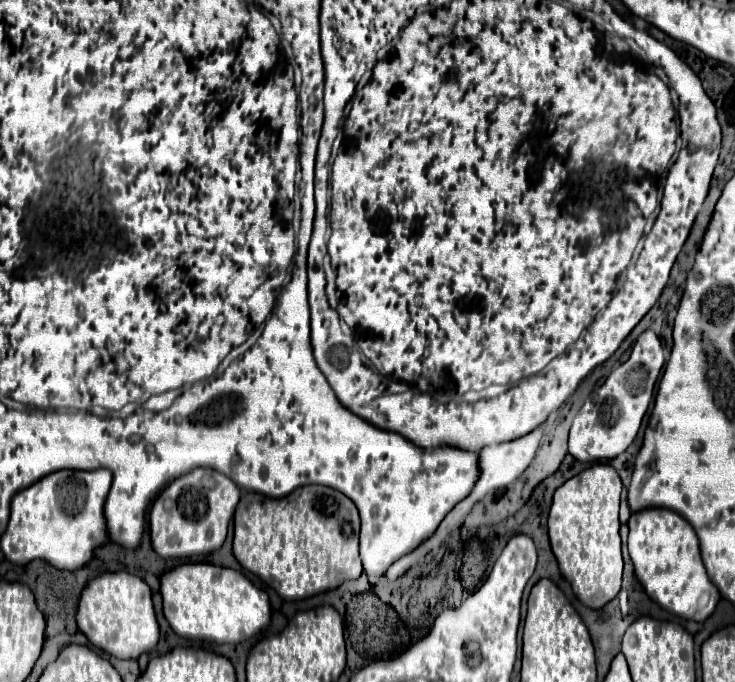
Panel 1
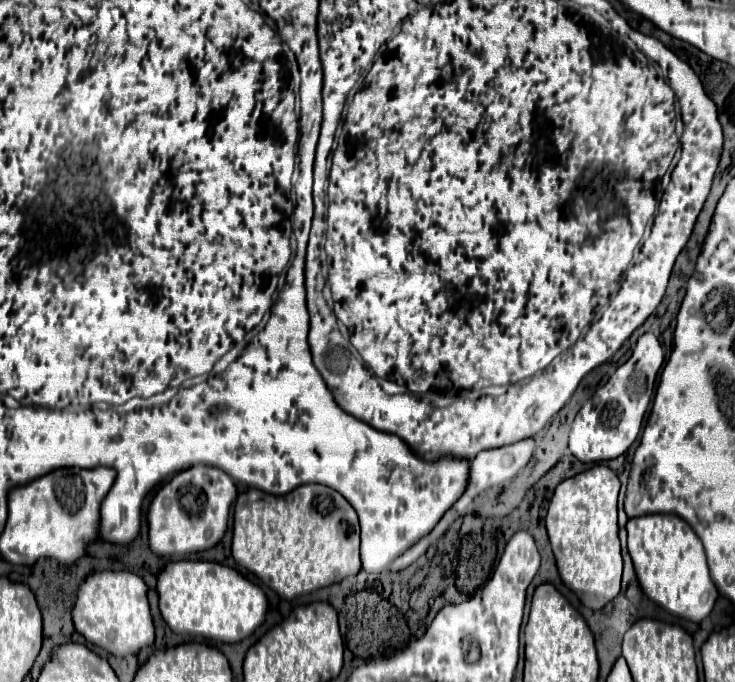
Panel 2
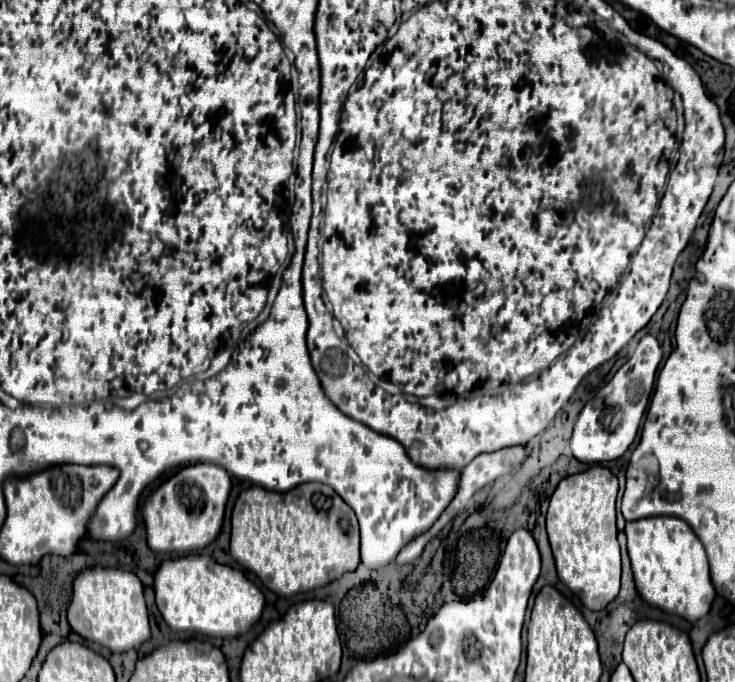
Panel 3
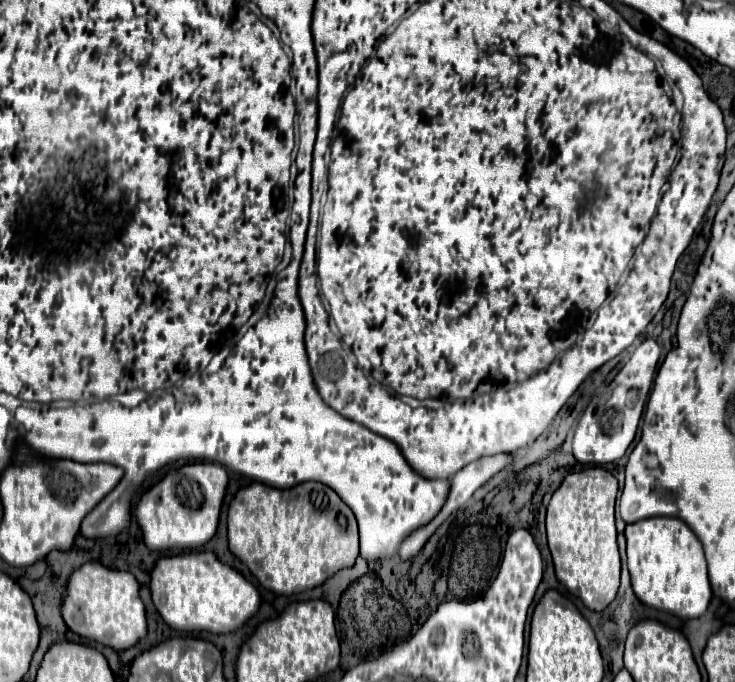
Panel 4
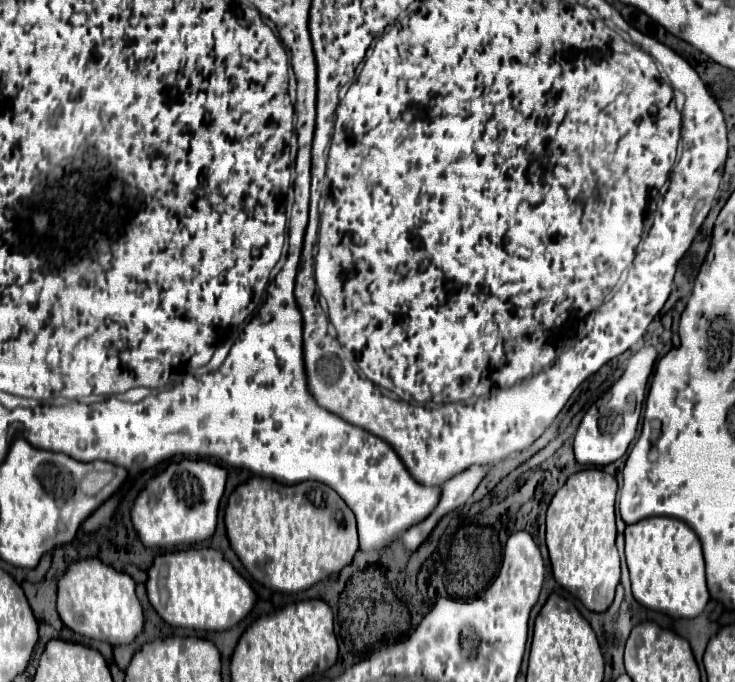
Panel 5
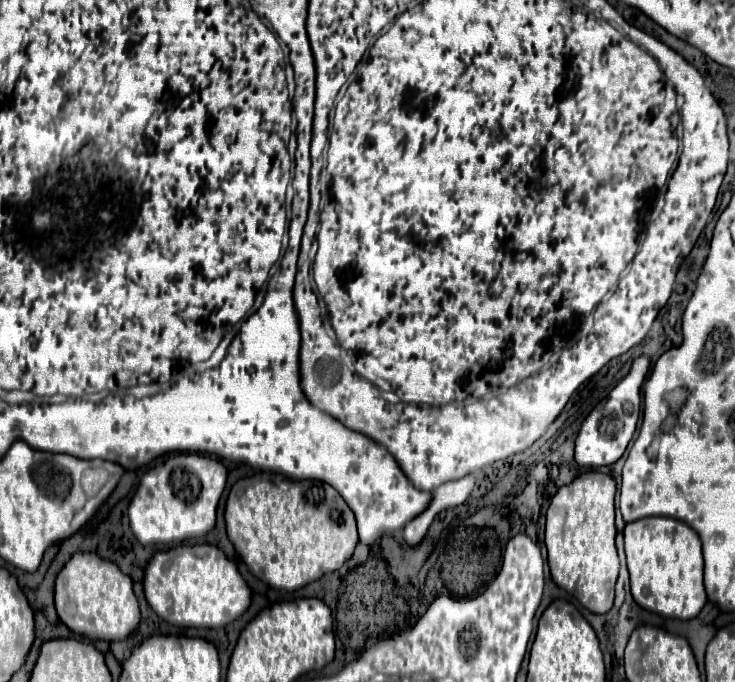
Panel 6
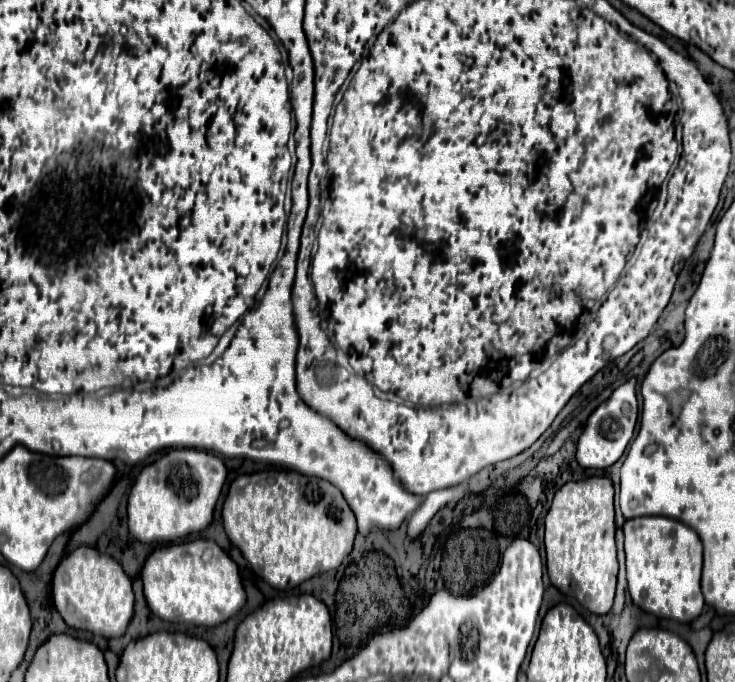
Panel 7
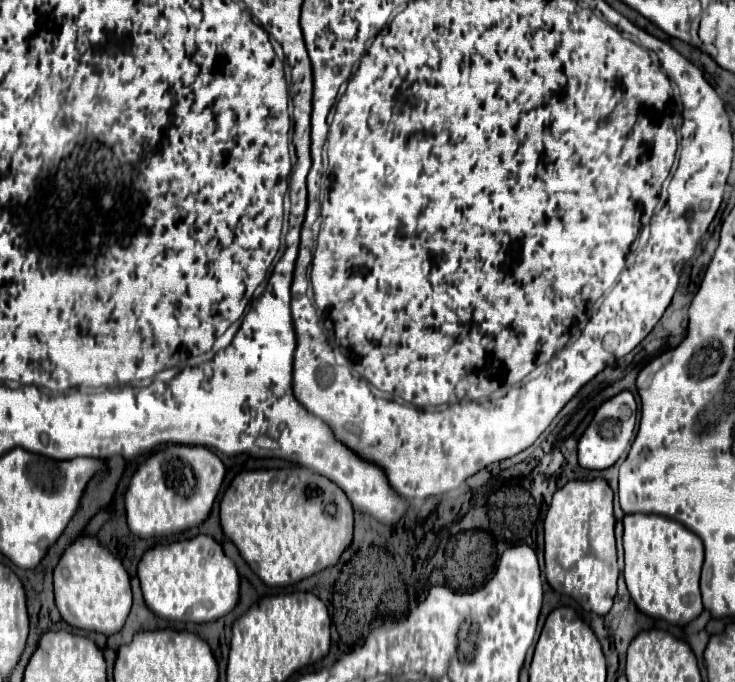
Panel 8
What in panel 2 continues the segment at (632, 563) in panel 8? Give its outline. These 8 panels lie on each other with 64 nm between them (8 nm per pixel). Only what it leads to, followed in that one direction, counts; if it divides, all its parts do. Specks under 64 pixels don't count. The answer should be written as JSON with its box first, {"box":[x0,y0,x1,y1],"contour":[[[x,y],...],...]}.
{"box":[626,514,718,622],"contour":[[[646,514],[646,516],[638,516],[638,518],[630,518],[626,524],[626,530],[628,530],[628,552],[632,554],[634,570],[636,570],[636,576],[638,576],[638,582],[640,582],[644,594],[652,602],[660,604],[662,608],[666,608],[668,612],[672,612],[676,616],[682,616],[692,622],[702,622],[712,612],[714,602],[718,598],[718,590],[716,590],[714,582],[710,580],[702,542],[698,540],[698,536],[690,528],[690,524],[674,514]]]}

